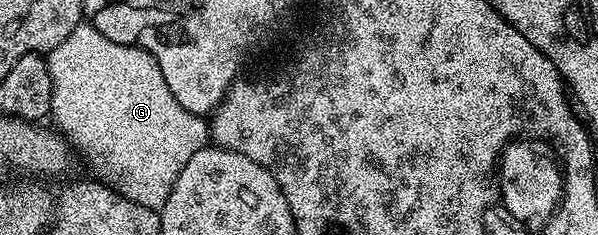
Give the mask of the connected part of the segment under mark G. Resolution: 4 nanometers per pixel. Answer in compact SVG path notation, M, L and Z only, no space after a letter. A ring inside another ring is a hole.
M88 22L77 24L75 30L71 30L71 34L67 34L67 38L63 42L59 42L59 46L55 46L49 51L47 59L51 74L51 86L53 87L51 120L57 131L69 141L72 151L76 155L78 152L89 163L90 170L94 172L90 173L100 183L108 184L109 187L115 189L121 196L126 196L131 202L139 202L139 206L161 209L167 202L173 184L179 178L179 173L183 171L183 166L187 166L191 154L199 154L199 150L203 150L210 143L211 137L206 117L191 114L191 110L183 110L183 106L179 106L179 98L175 98L175 94L171 94L171 86L167 86L167 78L163 78L163 70L159 70L159 62L150 52L138 48L135 44L111 42L111 38L103 38L103 34L99 34L99 30L95 30Z

